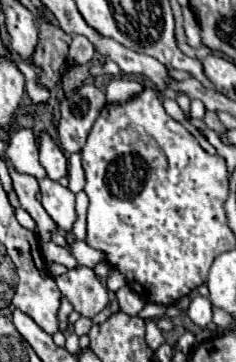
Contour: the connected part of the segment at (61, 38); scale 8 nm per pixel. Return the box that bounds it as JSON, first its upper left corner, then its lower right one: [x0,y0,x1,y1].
[31,16,73,90]

